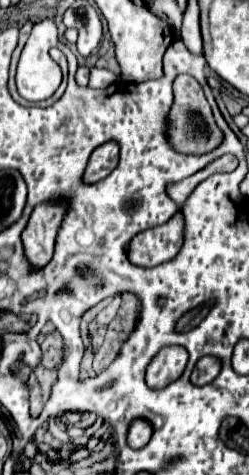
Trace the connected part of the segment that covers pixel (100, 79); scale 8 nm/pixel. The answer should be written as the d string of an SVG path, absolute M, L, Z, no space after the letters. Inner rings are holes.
M92 71L88 85L94 89L102 89L108 87L112 81L116 81L116 75L112 71Z

